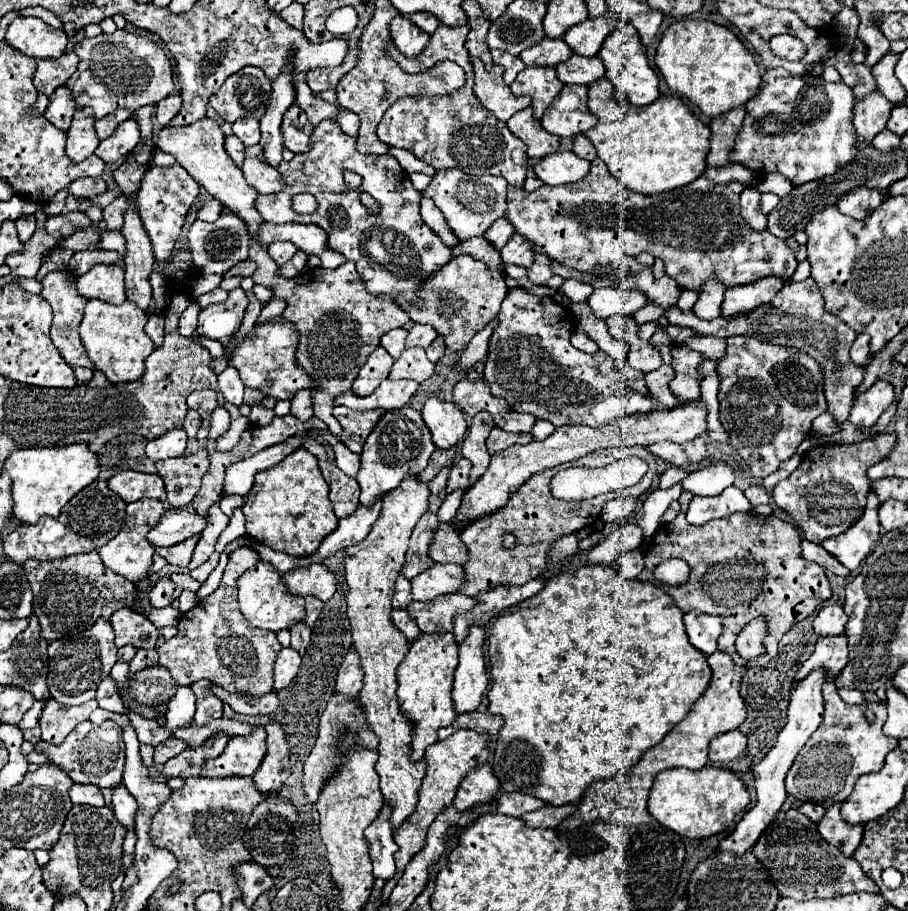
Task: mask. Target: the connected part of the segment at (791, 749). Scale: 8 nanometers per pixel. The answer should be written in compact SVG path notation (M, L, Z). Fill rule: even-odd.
M815 672L809 674L809 678L805 678L803 682L799 682L799 686L795 686L795 690L791 690L791 702L789 702L789 720L783 726L783 730L779 732L777 744L767 752L767 756L753 768L753 776L755 776L755 788L757 788L757 802L755 806L751 806L751 810L743 816L743 820L737 824L735 832L731 836L727 836L717 850L727 850L733 854L745 854L749 848L755 846L755 842L759 840L759 836L763 834L763 830L771 824L771 820L775 818L775 814L781 810L787 792L785 792L785 776L795 760L795 756L799 754L801 746L809 740L809 736L817 730L821 718L823 718L823 696L821 696L821 686L823 682L827 682L827 678L823 678L823 674Z

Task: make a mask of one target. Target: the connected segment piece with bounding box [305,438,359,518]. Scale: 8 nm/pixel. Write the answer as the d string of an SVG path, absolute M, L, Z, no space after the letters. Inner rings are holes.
M305 438L305 448L309 448L317 460L319 460L319 468L321 474L325 478L325 482L329 484L329 500L333 504L333 512L337 518L345 518L349 516L351 510L357 510L359 506L359 486L357 480L343 474L335 462L329 462L329 456L325 452L325 448L317 442L313 442L313 438Z

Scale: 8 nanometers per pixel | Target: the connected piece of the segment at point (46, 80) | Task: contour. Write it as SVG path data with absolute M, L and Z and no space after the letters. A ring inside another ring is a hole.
M67 52L57 60L37 60L37 72L35 72L35 88L41 94L51 94L55 88L67 84L67 80L77 70L79 56L75 52Z

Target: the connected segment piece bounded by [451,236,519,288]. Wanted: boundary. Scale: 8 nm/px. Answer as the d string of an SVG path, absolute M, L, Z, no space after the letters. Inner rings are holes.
M475 236L475 238L469 238L469 240L459 240L455 244L455 248L451 248L451 256L457 258L461 254L469 254L471 258L485 262L489 266L489 270L497 270L497 272L503 273L508 288L519 287L516 280L504 274L503 262L501 262L499 250L495 250L485 236Z

